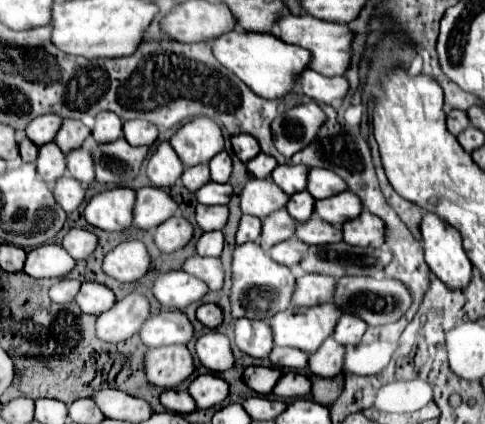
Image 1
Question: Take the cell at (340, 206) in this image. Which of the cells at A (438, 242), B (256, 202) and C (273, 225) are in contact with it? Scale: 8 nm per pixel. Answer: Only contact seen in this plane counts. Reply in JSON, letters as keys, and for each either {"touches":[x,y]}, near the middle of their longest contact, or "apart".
{"A":"apart","B":"apart","C":"apart"}

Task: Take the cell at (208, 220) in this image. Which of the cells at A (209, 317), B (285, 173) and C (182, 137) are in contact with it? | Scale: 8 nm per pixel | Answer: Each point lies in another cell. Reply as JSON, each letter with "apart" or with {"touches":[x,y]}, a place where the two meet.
{"A":"apart","B":"apart","C":"apart"}

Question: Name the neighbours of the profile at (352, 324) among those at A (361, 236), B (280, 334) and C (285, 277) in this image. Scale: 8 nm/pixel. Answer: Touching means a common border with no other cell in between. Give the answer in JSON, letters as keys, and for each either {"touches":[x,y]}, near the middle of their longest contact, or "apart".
{"A":"apart","B":{"touches":[336,324]},"C":"apart"}

